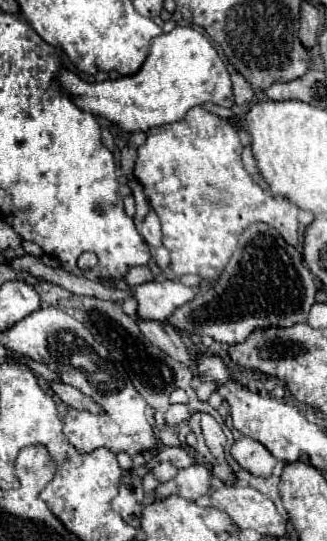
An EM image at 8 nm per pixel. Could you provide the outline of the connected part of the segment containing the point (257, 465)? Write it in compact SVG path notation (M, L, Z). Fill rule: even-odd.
M250 437L236 439L230 449L230 455L238 461L242 469L256 477L270 477L276 465L276 459L270 455L270 451Z

